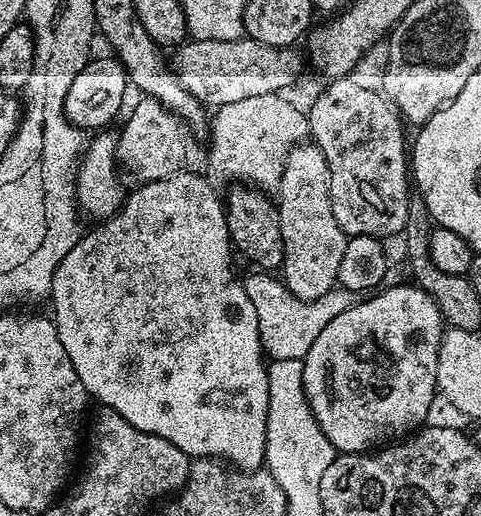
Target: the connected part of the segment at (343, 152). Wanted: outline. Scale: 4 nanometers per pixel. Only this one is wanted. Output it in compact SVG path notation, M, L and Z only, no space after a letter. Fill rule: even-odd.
M347 76L325 83L326 90L320 91L318 99L308 106L310 138L324 152L324 160L328 160L332 216L336 216L336 224L340 224L342 231L352 238L372 236L389 240L393 234L401 235L405 231L408 220L412 197L412 178L408 173L408 134L406 138L402 131L403 119L389 98L356 79Z

